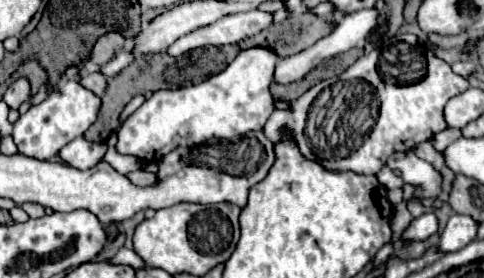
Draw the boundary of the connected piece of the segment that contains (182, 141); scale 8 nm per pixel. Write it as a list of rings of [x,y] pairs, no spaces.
[[[250,47],[240,51],[224,71],[198,85],[152,93],[118,129],[116,149],[142,161],[160,161],[162,155],[176,147],[192,147],[210,137],[230,139],[248,131],[260,131],[274,111],[274,97],[268,87],[276,61],[278,53],[274,49]]]

